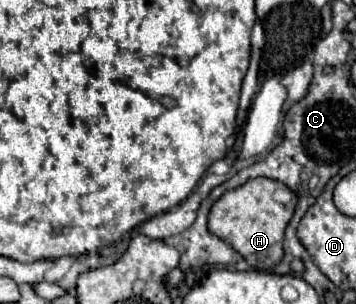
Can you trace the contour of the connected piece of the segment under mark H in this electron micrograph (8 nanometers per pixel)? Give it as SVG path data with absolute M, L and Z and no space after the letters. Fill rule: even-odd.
M253 178L247 180L243 186L227 190L209 212L209 232L225 240L227 244L237 250L251 268L255 270L271 270L283 258L283 232L289 224L293 210L297 206L297 196L285 184L271 180L271 178ZM277 190L285 190L289 196L285 202L275 198Z

